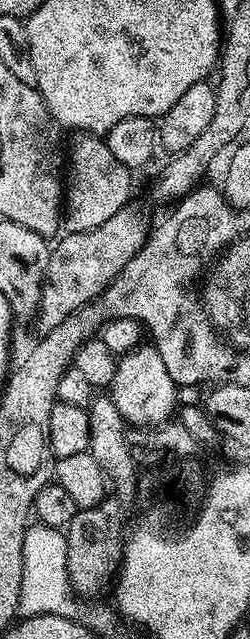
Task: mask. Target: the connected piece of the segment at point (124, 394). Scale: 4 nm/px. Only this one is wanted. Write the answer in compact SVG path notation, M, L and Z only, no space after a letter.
M138 346L116 361L114 378L107 387L107 392L126 425L133 428L156 428L159 424L170 423L172 416L169 415L179 408L179 386L171 374L167 374L163 358L152 346Z

